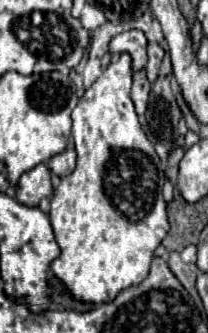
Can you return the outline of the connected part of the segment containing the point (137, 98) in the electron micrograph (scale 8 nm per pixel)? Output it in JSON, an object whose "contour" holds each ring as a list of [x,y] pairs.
{"contour":[[[140,70],[134,74],[134,84],[132,84],[132,90],[130,90],[130,98],[136,106],[136,112],[138,116],[142,116],[146,110],[148,110],[148,94],[150,94],[150,82],[146,78],[146,72]]]}

